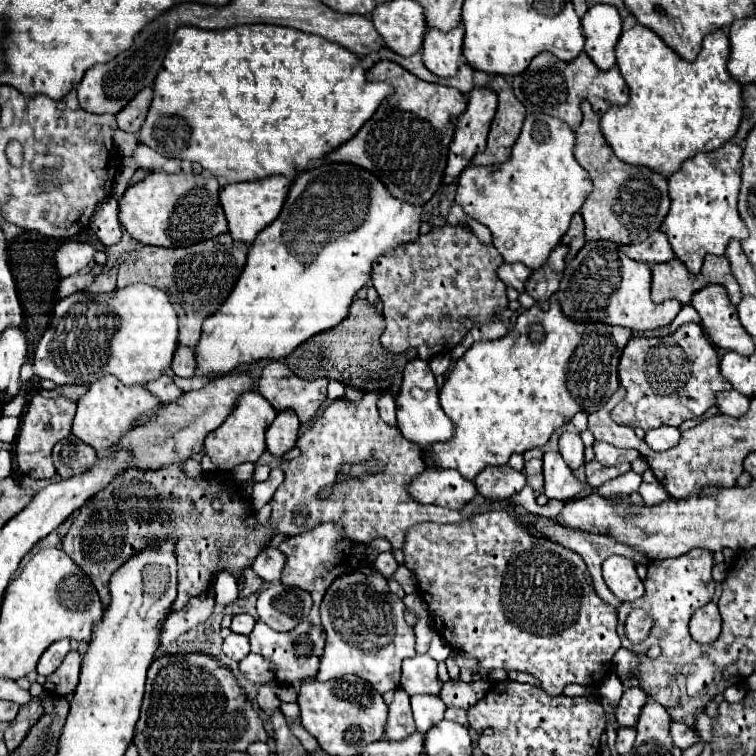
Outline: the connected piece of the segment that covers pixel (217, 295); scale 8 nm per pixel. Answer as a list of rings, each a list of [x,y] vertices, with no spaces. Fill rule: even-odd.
[[[220,234],[216,238],[198,242],[190,248],[158,248],[142,246],[118,266],[118,288],[128,284],[150,284],[164,290],[178,314],[178,344],[194,348],[200,340],[202,322],[212,316],[220,304],[230,296],[246,262],[248,244],[232,240],[232,236]]]

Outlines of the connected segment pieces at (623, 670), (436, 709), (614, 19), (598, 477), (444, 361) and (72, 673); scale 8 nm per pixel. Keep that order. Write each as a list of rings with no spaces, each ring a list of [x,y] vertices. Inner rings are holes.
[[[620,648],[616,654],[614,654],[614,666],[616,666],[616,672],[618,672],[618,676],[620,676],[620,680],[630,680],[632,678],[632,672],[636,670],[636,666],[638,666],[638,660],[636,660],[636,656],[630,652],[630,650],[626,650],[626,648]]]
[[[422,694],[422,696],[412,696],[412,712],[414,712],[414,722],[420,734],[426,734],[432,726],[436,726],[446,712],[444,702],[438,696]]]
[[[596,4],[582,18],[582,32],[586,38],[584,52],[600,70],[610,70],[616,64],[614,46],[622,32],[622,18],[614,6]]]
[[[596,460],[592,462],[586,462],[586,478],[588,478],[588,484],[590,486],[602,486],[604,482],[620,476],[620,474],[626,474],[630,468],[628,462],[624,462],[622,466],[616,466],[616,468],[604,468],[602,464],[598,464]],[[622,468],[622,470],[620,470]]]
[[[442,354],[442,356],[434,356],[432,360],[430,360],[430,368],[432,368],[432,372],[434,374],[444,374],[446,370],[448,370],[448,366],[450,366],[450,354]]]
[[[70,652],[62,666],[46,678],[46,684],[44,684],[44,690],[52,696],[52,698],[64,698],[64,696],[70,696],[76,686],[78,686],[78,674],[80,674],[80,654],[78,652]]]

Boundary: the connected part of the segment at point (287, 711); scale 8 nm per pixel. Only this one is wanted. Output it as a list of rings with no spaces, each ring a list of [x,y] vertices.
[[[290,702],[290,704],[280,704],[280,712],[286,716],[288,722],[296,722],[300,718],[300,708],[296,702]]]

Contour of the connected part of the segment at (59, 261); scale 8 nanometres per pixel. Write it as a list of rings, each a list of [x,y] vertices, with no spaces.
[[[64,242],[54,256],[58,276],[68,278],[72,274],[78,274],[82,268],[90,264],[94,252],[94,246],[88,242]]]

